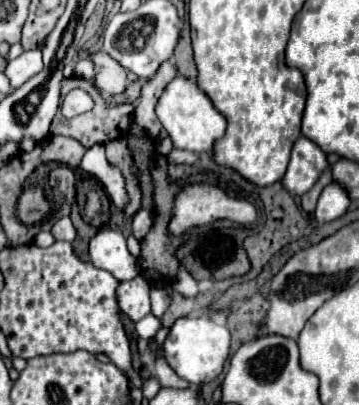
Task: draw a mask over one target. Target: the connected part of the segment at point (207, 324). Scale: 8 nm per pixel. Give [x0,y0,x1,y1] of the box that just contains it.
[163,316,231,386]

